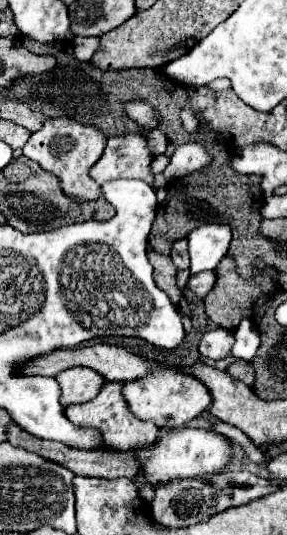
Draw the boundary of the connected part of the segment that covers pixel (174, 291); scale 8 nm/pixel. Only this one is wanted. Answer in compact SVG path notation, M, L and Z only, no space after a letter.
M155 251L149 253L149 261L151 261L153 269L155 269L153 275L155 275L157 287L163 289L163 291L171 297L171 301L173 301L175 305L179 305L181 299L183 299L183 293L181 293L181 289L179 289L179 285L177 285L177 267L171 263L169 257L159 255L159 253L155 253Z

